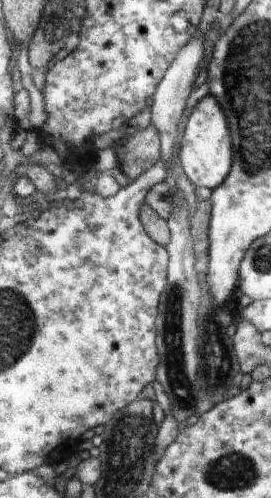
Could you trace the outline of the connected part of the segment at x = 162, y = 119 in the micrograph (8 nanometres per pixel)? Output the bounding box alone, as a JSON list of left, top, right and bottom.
[150,32,205,182]

